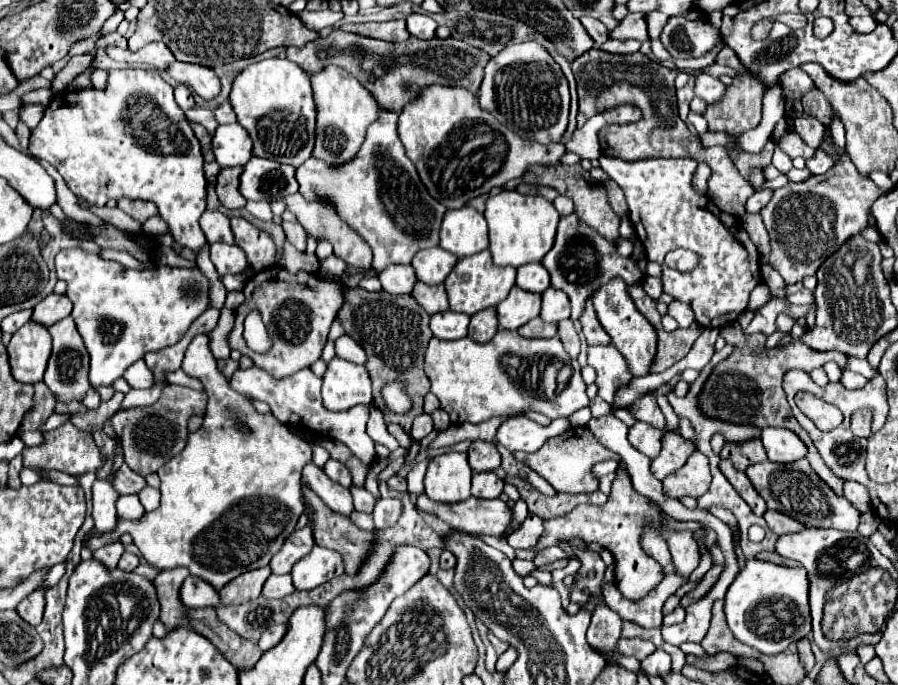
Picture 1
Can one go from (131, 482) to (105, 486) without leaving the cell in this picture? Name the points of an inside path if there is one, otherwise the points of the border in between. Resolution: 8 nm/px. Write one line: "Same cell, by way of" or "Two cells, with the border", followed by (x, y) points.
Two cells, with the border (120, 496), (115, 491), (115, 489), (113, 489), (112, 480), (114, 474), (119, 470), (119, 467), (121, 467), (121, 465), (124, 462)

